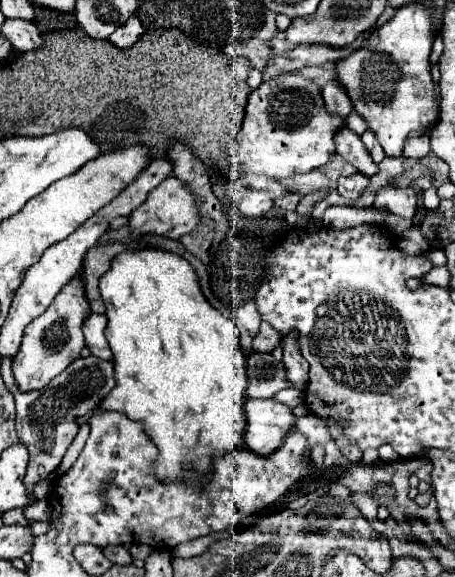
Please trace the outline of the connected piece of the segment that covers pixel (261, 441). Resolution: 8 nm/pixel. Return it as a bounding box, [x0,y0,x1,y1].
[244,399,296,455]

